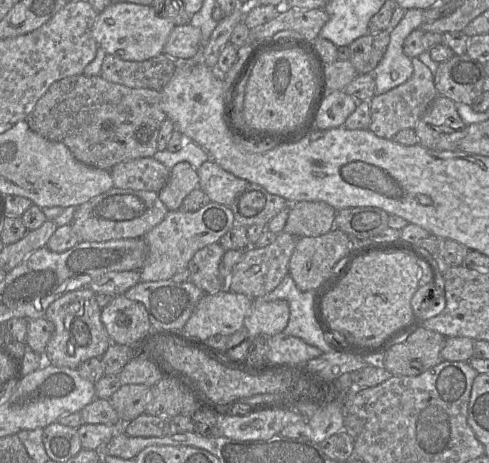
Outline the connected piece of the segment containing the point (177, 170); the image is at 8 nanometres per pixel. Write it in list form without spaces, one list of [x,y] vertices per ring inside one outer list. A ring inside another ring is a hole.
[[[180,162],[170,170],[169,180],[158,195],[169,211],[175,211],[180,209],[185,197],[197,187],[198,171],[188,162]]]

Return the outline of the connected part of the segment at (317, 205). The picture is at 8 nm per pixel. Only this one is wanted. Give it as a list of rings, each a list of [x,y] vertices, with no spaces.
[[[324,201],[290,203],[284,231],[296,237],[314,237],[334,228],[336,209]]]

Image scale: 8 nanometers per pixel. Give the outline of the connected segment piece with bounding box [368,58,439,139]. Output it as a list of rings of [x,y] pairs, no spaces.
[[[411,58],[414,72],[405,83],[369,100],[371,124],[369,130],[376,136],[392,139],[399,131],[414,129],[433,100],[439,95],[434,80],[434,73],[419,60]]]

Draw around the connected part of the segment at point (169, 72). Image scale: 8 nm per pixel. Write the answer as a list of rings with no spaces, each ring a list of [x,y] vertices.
[[[164,53],[144,61],[125,61],[106,54],[100,76],[130,88],[161,91],[174,76],[176,68],[177,61]]]

